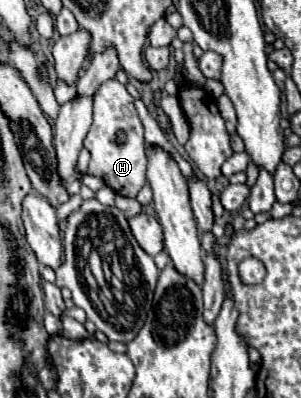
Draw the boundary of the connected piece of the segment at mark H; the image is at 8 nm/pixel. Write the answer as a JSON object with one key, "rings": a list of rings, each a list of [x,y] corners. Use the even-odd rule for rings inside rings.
{"rings":[[[107,80],[99,86],[99,90],[93,96],[93,124],[89,128],[89,134],[85,136],[83,146],[91,152],[89,160],[89,174],[99,176],[105,180],[105,184],[121,196],[135,198],[137,192],[145,184],[145,170],[147,170],[147,154],[145,154],[145,142],[143,142],[143,124],[135,112],[133,98],[125,90],[125,86],[117,80]],[[125,132],[125,142],[117,142],[117,134]]]}

